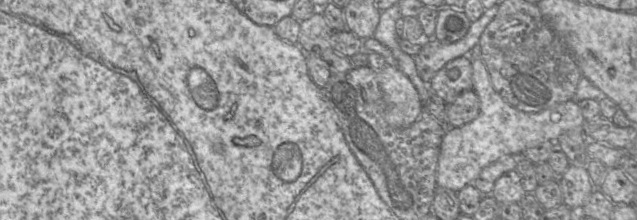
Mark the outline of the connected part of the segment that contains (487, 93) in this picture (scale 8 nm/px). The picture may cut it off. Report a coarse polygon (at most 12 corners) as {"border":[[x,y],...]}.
{"border":[[471,63],[479,114],[447,128],[437,185],[454,192],[489,164],[585,121],[575,100],[535,113]]}

